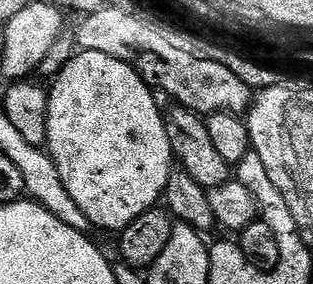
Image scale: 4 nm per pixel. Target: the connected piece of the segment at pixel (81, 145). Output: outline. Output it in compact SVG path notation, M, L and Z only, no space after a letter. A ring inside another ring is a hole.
M80 50L76 57L68 61L66 68L62 68L62 72L56 75L51 83L48 90L48 140L46 149L49 156L54 160L56 175L59 176L60 183L64 185L65 192L68 193L73 204L89 218L97 231L113 230L113 232L119 232L125 230L130 224L130 220L138 220L138 216L142 216L142 212L153 209L163 199L166 180L172 175L174 169L170 136L166 136L162 107L156 103L156 94L152 87L140 79L140 74L133 66L122 60L114 60L114 56L102 56L102 52Z

